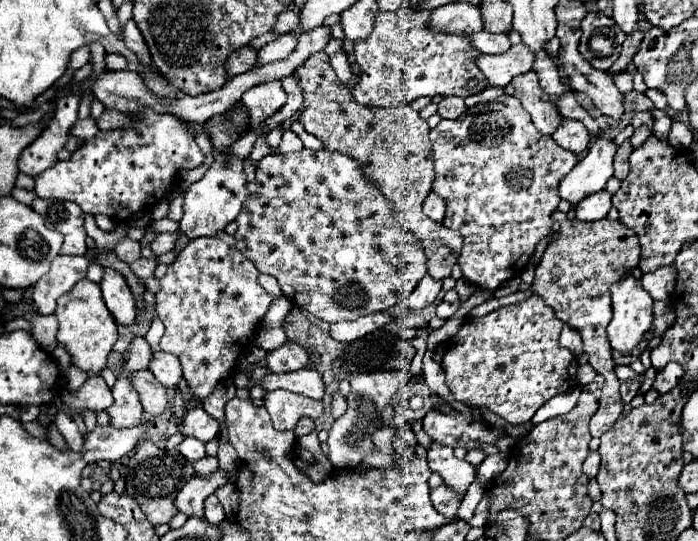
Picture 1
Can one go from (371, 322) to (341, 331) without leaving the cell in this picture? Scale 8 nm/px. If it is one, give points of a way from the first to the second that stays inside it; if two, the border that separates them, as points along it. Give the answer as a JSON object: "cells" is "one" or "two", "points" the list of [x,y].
{"cells":"one","points":[[356,327]]}

